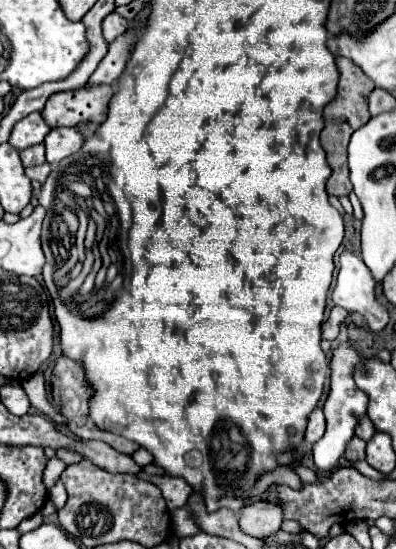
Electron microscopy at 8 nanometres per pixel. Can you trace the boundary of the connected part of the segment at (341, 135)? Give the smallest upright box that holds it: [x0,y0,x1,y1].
[321,56,375,196]

